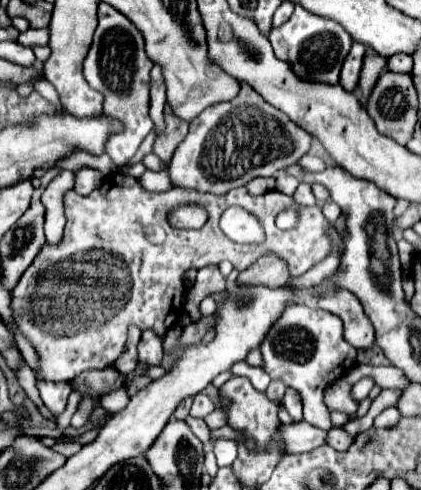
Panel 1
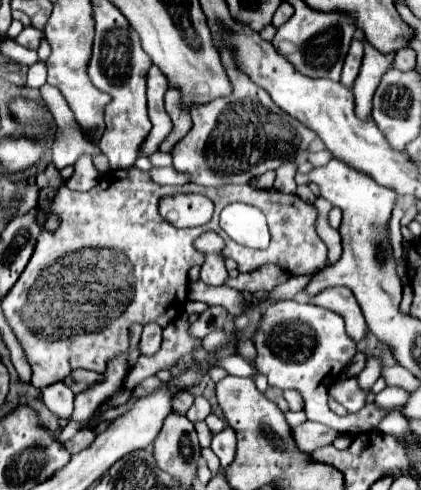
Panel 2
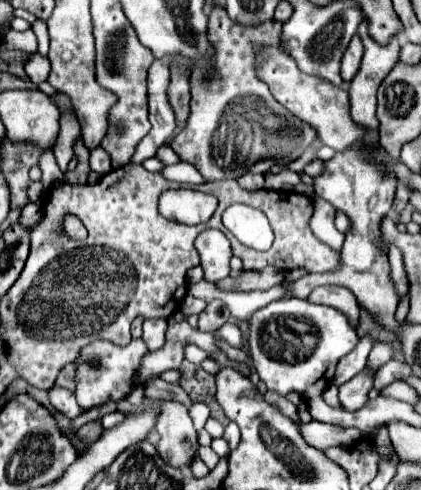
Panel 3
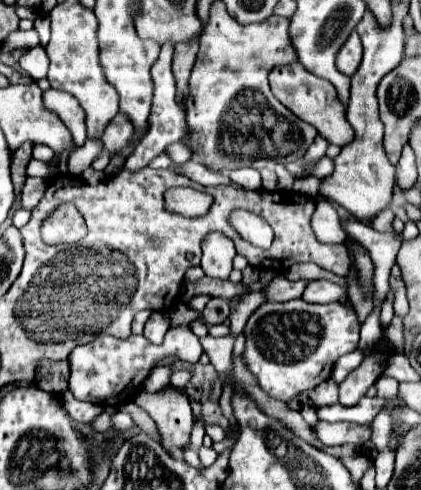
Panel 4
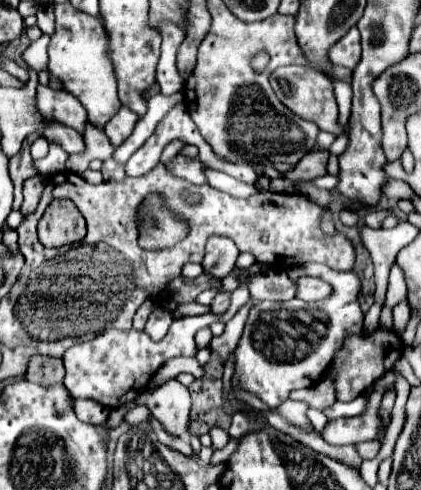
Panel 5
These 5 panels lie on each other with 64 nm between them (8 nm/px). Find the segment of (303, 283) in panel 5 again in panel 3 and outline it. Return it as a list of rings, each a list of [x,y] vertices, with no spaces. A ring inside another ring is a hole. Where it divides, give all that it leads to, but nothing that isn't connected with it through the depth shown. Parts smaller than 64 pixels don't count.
[[[330,284],[316,286],[310,292],[308,300],[312,304],[336,306],[340,312],[350,316],[352,326],[358,326],[358,312],[360,312],[360,308],[358,308],[358,302],[356,302],[356,298],[352,296],[352,292],[348,288],[344,288],[344,286],[330,286]]]

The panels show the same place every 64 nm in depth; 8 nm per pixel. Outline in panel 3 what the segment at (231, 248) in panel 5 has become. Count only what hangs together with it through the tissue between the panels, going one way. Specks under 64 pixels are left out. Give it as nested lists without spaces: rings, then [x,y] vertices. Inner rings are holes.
[[[204,230],[196,238],[196,250],[200,252],[202,258],[204,280],[216,282],[230,274],[232,246],[220,230]]]

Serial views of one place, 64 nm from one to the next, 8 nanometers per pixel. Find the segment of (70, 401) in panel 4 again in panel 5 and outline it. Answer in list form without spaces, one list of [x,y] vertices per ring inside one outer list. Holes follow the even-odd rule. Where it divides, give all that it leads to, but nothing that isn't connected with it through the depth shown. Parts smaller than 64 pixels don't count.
[[[78,400],[76,402],[76,414],[82,422],[92,422],[92,424],[104,424],[108,422],[110,410],[104,408],[102,404],[94,400]]]

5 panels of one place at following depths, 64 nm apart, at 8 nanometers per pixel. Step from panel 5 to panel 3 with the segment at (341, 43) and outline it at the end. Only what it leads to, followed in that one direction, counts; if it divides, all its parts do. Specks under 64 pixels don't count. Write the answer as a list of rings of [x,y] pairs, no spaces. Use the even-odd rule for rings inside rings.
[[[354,34],[354,38],[350,40],[344,56],[342,56],[342,62],[340,62],[340,70],[342,70],[342,78],[344,82],[348,84],[354,74],[358,72],[358,66],[360,66],[360,60],[362,60],[362,42],[358,38],[358,34]]]

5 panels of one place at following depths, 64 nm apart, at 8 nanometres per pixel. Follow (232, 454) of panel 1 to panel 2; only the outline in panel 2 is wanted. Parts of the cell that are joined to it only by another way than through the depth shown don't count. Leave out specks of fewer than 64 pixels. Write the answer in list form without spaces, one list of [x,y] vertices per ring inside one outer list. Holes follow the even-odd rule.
[[[230,426],[212,438],[212,446],[210,448],[216,452],[216,456],[220,458],[220,464],[224,468],[232,462],[234,452],[236,452],[236,436],[230,430]]]

